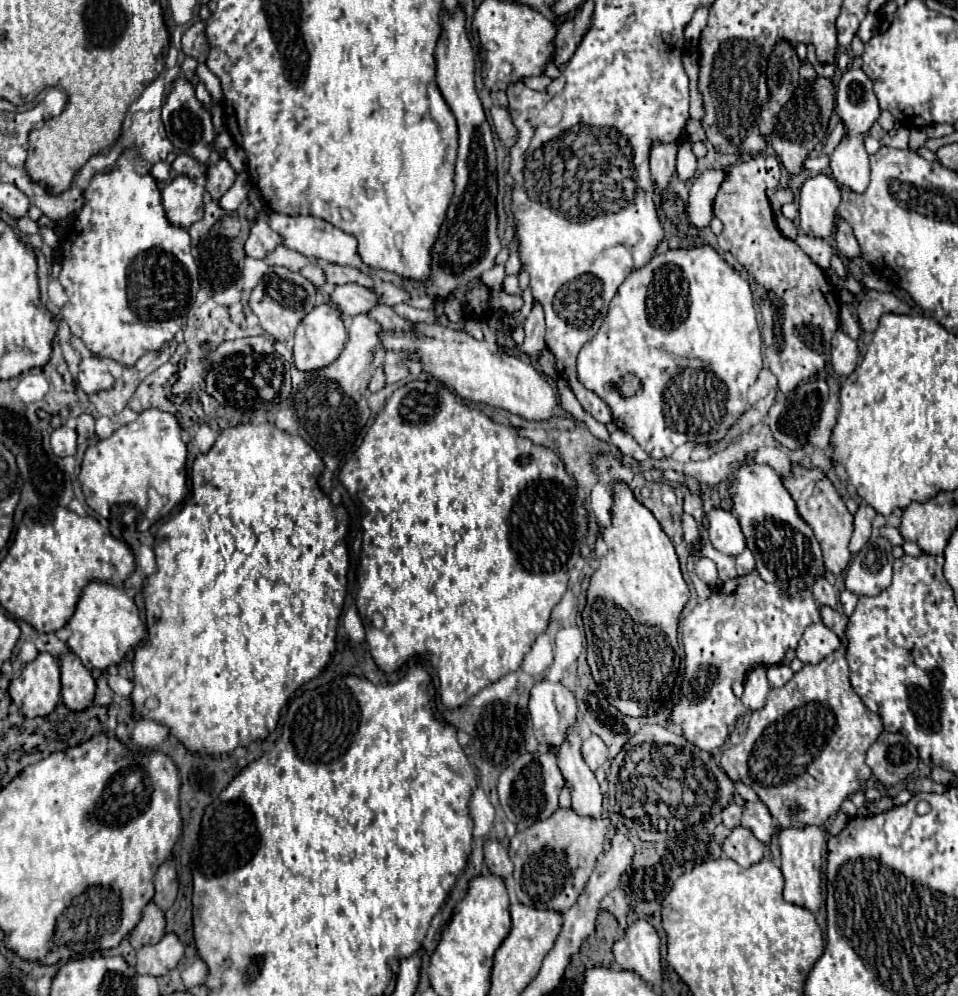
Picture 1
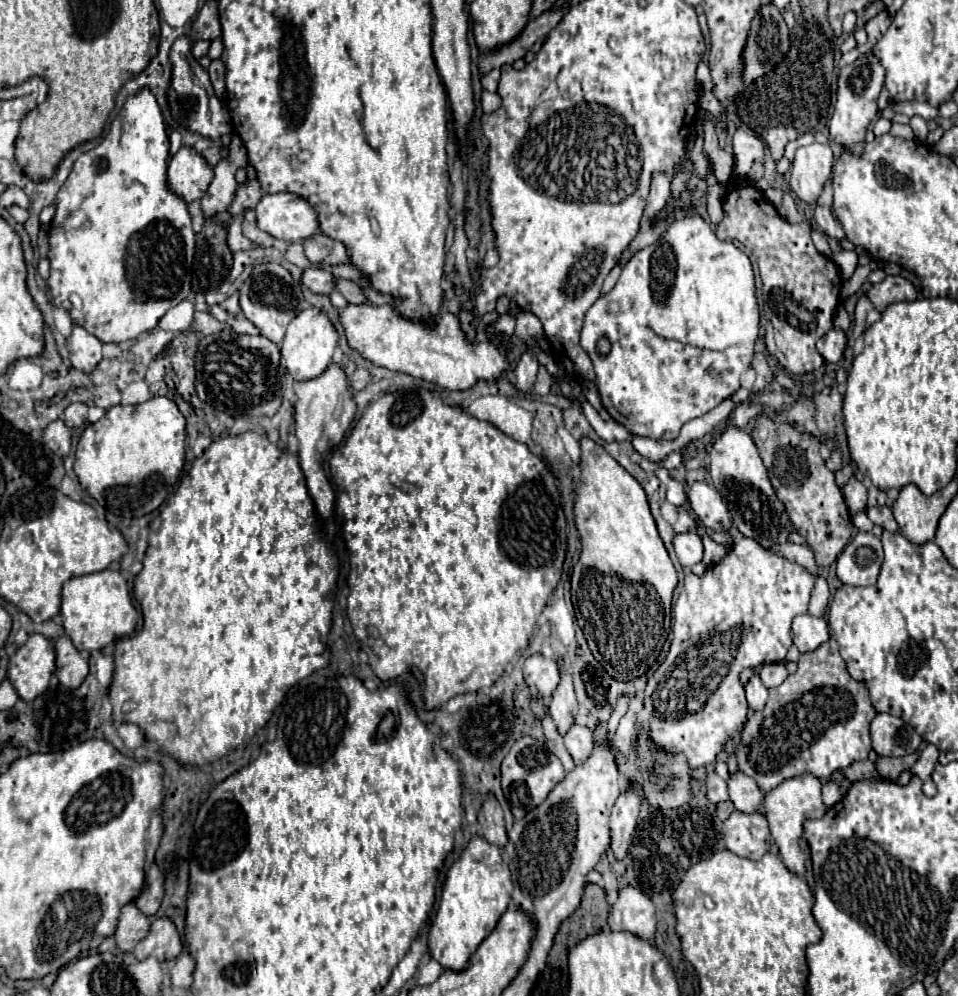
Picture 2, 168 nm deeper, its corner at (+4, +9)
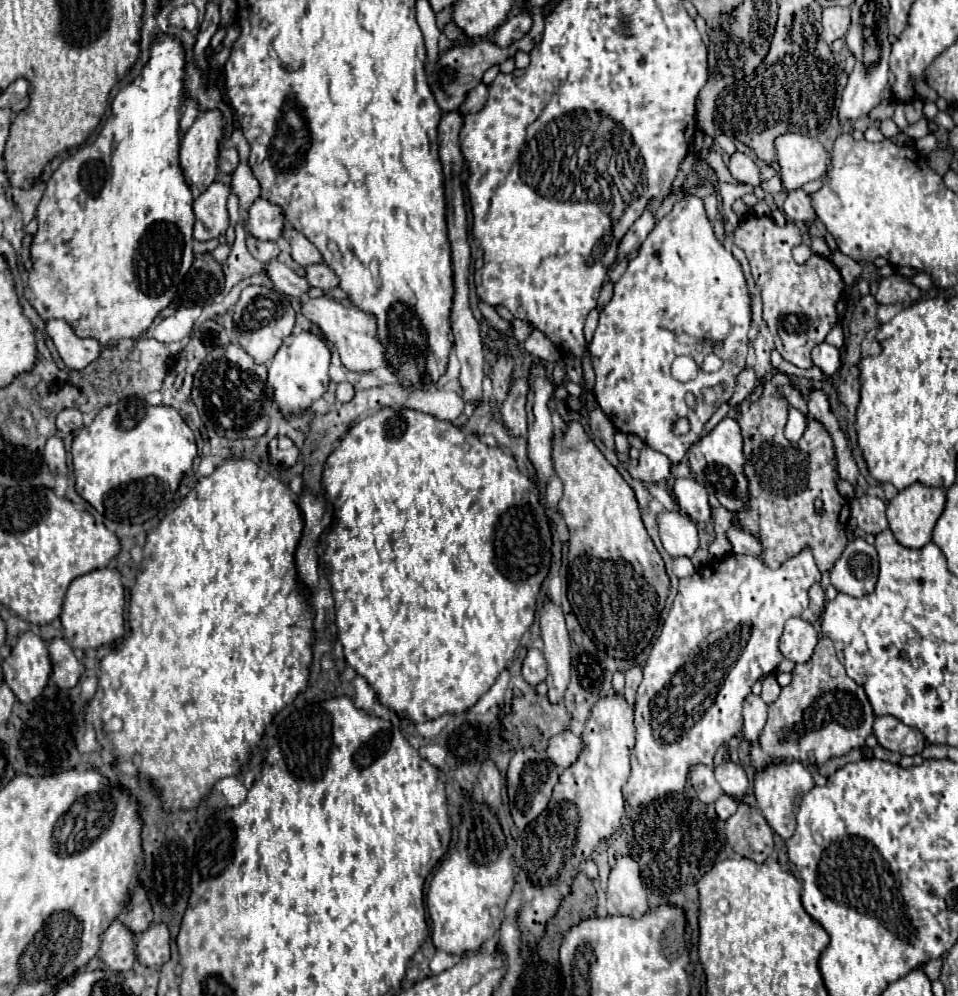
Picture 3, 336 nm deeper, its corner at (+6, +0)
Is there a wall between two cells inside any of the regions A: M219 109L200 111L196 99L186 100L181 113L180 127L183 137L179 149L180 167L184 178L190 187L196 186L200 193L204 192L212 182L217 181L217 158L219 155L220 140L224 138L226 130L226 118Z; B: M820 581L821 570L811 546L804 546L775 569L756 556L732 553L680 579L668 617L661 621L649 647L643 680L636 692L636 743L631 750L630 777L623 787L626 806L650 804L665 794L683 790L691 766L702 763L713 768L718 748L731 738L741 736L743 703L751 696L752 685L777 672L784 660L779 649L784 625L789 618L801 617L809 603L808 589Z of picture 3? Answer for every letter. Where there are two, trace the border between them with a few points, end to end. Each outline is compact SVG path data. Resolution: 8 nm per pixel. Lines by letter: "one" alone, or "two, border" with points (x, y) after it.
A: two, border (200, 111), (192, 122), (184, 133)
B: one

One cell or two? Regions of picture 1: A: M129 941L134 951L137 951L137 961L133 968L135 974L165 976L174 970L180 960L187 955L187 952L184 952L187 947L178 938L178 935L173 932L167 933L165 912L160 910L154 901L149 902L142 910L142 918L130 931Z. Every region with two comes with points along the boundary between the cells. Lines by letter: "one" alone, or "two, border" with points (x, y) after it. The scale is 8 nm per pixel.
A: two, border (166, 932), (155, 943), (142, 945), (136, 950)

